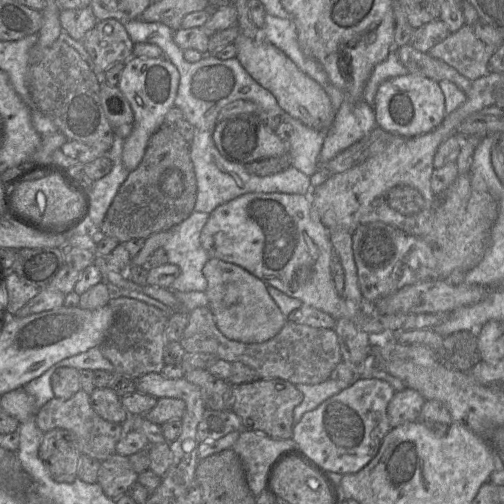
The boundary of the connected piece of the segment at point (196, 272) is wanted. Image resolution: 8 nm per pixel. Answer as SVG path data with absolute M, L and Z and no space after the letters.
M193 211L188 218L167 230L168 239L162 248L167 253L168 263L180 270L169 288L171 291L206 291L207 280L202 270L210 257L200 244L200 234L208 218L208 213Z

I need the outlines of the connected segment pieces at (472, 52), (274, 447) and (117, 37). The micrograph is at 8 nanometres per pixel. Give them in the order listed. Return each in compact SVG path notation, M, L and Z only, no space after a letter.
M464 24L443 41L428 50L428 54L455 68L470 81L489 73L488 63L493 49L478 39L473 27Z
M241 429L231 449L241 460L247 484L254 496L266 491L270 468L278 456L293 445L292 439L274 439L260 431Z
M116 19L98 21L86 32L81 43L95 66L95 73L102 75L117 63L126 63L133 57L134 43L125 30L124 23Z

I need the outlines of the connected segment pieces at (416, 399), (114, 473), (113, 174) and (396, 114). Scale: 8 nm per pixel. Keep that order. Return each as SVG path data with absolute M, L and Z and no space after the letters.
M406 387L396 392L388 404L387 415L390 427L419 420L419 415L426 399L416 390Z
M113 453L101 461L97 483L110 498L127 493L131 485L137 482L138 473L131 466L127 456Z
M114 134L113 144L107 152L107 157L112 162L111 171L104 177L95 180L91 186L90 210L85 222L83 222L74 234L89 234L91 231L99 231L105 214L111 205L121 184L127 179L129 171L122 162L123 138Z
M411 73L381 83L375 95L373 110L378 127L404 137L431 132L446 116L445 97L438 82Z

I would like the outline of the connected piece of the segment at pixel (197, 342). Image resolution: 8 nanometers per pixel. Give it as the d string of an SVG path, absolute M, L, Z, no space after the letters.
M208 306L193 309L180 344L187 355L211 353L219 359L242 362L254 369L260 379L282 379L294 385L316 385L330 379L332 371L342 362L342 355L334 329L314 328L287 321L280 332L262 343L243 343L228 339L217 327Z

